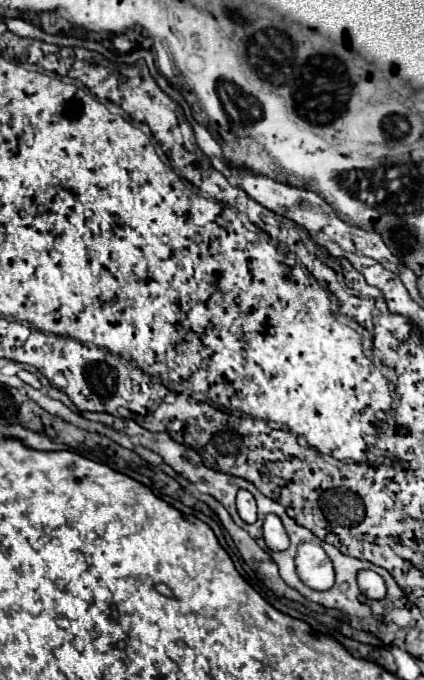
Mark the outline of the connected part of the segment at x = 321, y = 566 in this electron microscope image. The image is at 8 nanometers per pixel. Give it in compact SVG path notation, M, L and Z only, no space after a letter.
M303 542L295 554L295 566L301 582L313 590L329 590L335 582L335 570L319 544Z

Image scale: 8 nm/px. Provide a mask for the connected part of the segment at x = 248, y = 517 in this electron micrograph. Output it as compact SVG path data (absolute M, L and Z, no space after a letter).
M239 490L237 492L237 512L239 512L241 520L247 522L247 524L253 524L257 520L255 498L247 490Z

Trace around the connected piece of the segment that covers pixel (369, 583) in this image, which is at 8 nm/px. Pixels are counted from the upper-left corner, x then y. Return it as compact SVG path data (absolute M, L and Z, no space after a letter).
M363 570L357 574L357 584L359 584L359 590L369 598L369 600L381 600L385 598L385 582L383 578L373 572L373 570Z

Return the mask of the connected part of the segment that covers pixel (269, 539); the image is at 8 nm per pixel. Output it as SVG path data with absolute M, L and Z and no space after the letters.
M267 514L263 520L263 538L269 550L287 550L289 548L289 536L285 534L285 528L281 520L275 514Z

